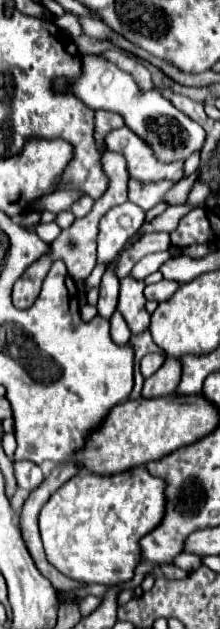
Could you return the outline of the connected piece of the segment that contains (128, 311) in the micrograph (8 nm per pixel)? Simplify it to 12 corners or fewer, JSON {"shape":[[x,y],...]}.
{"shape":[[121,278],[119,306],[133,334],[149,328],[145,282]]}

